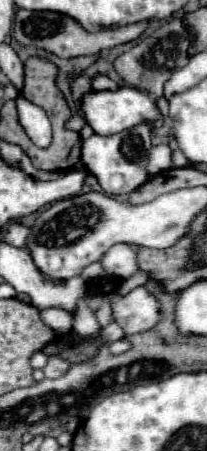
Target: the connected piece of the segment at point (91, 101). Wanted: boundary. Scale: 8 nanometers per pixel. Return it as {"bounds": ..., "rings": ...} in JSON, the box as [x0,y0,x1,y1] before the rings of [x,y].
{"bounds":[80,87,170,137],"rings":[[[118,87],[116,91],[88,91],[82,95],[80,107],[82,107],[86,123],[94,129],[96,135],[102,135],[102,137],[120,133],[142,121],[152,121],[156,125],[156,133],[160,133],[160,135],[170,133],[162,125],[162,117],[160,117],[160,111],[156,109],[156,105],[148,99],[148,95],[144,95],[144,91],[134,89],[134,87]]]}

